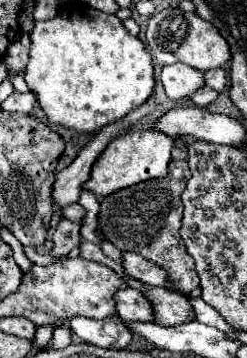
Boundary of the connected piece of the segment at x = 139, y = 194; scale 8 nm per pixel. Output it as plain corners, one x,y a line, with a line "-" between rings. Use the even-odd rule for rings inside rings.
172,160
170,170
164,178
146,180
136,186
118,190
100,200
100,228
104,236
120,250
136,250
144,254
144,258
166,266
172,284
190,294
194,288
200,286
194,258
186,252
186,246
180,238
180,220
182,220
182,202
180,194
190,178
190,168
186,160

